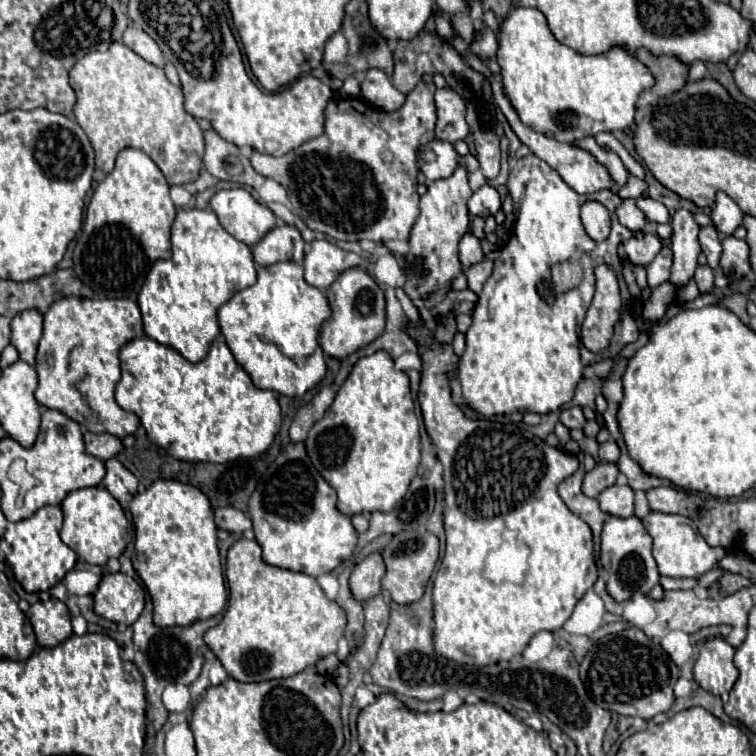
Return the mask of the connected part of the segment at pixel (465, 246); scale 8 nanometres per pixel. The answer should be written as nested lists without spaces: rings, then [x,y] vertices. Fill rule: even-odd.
[[[466,233],[462,239],[460,239],[460,261],[462,261],[462,267],[470,267],[470,265],[476,265],[480,261],[484,261],[484,253],[482,253],[482,247],[480,247],[480,239],[474,237],[472,233]]]

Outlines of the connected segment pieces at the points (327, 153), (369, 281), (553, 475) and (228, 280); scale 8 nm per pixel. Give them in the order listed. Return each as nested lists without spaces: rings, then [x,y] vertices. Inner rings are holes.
[[[418,83],[408,95],[406,103],[398,111],[382,111],[372,105],[366,105],[358,99],[334,99],[326,107],[324,133],[306,141],[298,149],[282,157],[252,153],[252,167],[264,175],[278,181],[286,191],[292,203],[292,211],[306,221],[314,231],[322,231],[334,239],[344,241],[362,241],[370,239],[376,243],[400,239],[408,241],[408,233],[418,217],[418,167],[416,167],[416,149],[430,141],[436,125],[436,103],[434,103],[434,83]]]
[[[346,269],[338,275],[338,281],[326,289],[326,297],[332,309],[332,315],[322,323],[318,343],[326,355],[336,359],[346,359],[358,349],[370,345],[384,333],[384,293],[376,281],[364,269]]]
[[[420,319],[418,323],[408,321],[402,329],[418,345],[426,347],[424,353],[420,355],[422,379],[420,379],[418,401],[422,407],[426,431],[438,449],[438,461],[444,465],[446,553],[440,560],[440,567],[434,579],[434,593],[432,593],[434,647],[438,655],[466,665],[488,665],[500,659],[508,661],[520,655],[528,645],[528,641],[538,631],[560,629],[566,623],[566,619],[572,615],[578,599],[588,589],[594,591],[592,585],[598,579],[598,567],[592,555],[594,553],[592,531],[576,513],[572,513],[566,507],[566,503],[558,495],[560,481],[564,481],[578,469],[578,459],[556,447],[548,447],[540,437],[528,431],[528,427],[502,425],[490,419],[468,419],[464,411],[452,401],[450,383],[452,383],[454,369],[458,367],[460,361],[452,351],[452,345],[436,341],[432,329],[426,325],[424,319]],[[510,523],[520,523],[518,541],[526,545],[528,549],[526,557],[522,557],[522,549],[518,553],[520,545],[514,547],[514,543],[518,543],[514,541],[516,533],[506,527],[516,527],[516,525]]]
[[[180,209],[172,225],[172,257],[152,265],[138,293],[144,333],[166,347],[176,349],[192,363],[202,361],[210,343],[220,335],[216,319],[218,307],[236,291],[254,285],[254,281],[256,267],[250,247],[226,233],[214,211]]]

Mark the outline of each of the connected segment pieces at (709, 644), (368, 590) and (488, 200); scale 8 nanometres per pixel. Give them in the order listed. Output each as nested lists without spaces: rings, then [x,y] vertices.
[[[714,637],[704,643],[694,663],[694,679],[704,691],[722,695],[732,689],[738,679],[738,669],[732,663],[734,651],[736,649],[722,637]]]
[[[380,551],[370,553],[368,557],[364,557],[352,571],[350,577],[350,591],[358,601],[366,601],[370,597],[374,597],[374,593],[380,593],[380,581],[386,573],[386,565],[384,559],[380,555]]]
[[[484,185],[478,191],[474,191],[474,195],[468,201],[468,211],[472,215],[480,215],[480,217],[492,217],[500,211],[500,195],[492,185]]]

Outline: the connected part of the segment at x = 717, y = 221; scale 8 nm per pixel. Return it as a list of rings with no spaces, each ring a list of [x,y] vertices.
[[[716,193],[716,201],[712,207],[712,223],[714,227],[724,233],[724,235],[732,235],[736,227],[742,225],[742,209],[726,195],[726,193]]]

